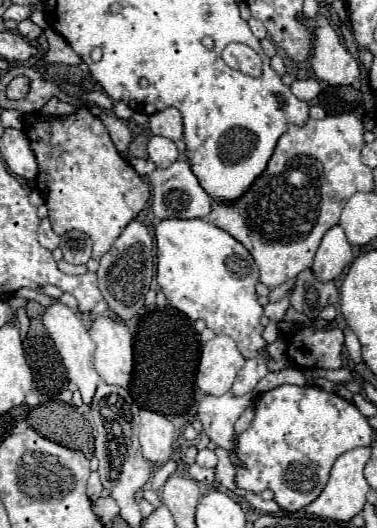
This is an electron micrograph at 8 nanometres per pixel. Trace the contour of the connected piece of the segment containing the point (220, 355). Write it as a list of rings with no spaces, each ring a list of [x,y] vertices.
[[[215,336],[202,344],[199,370],[197,370],[197,388],[203,394],[221,396],[231,390],[231,384],[245,364],[245,358],[237,350],[235,342],[229,336]]]

